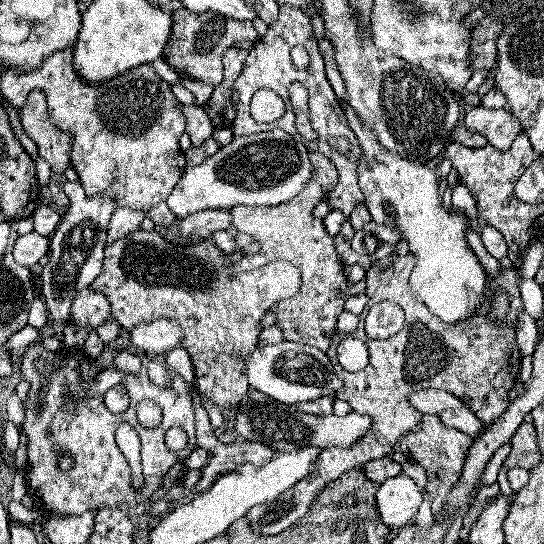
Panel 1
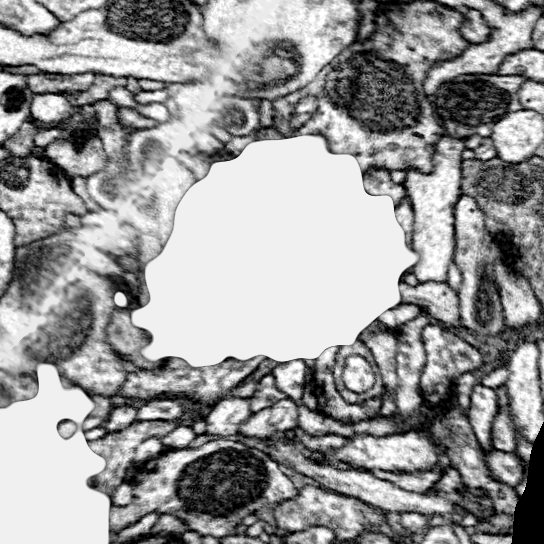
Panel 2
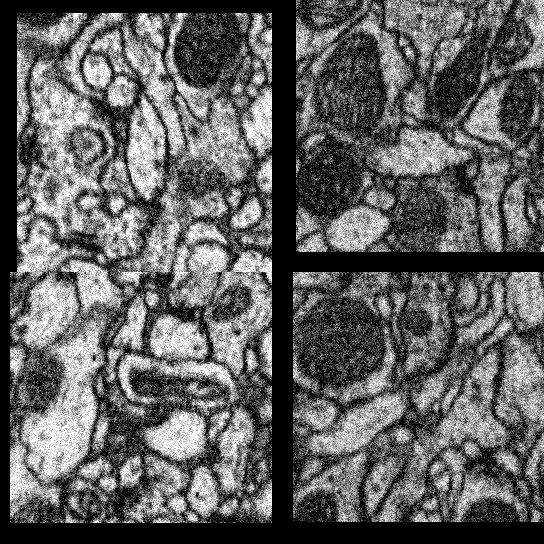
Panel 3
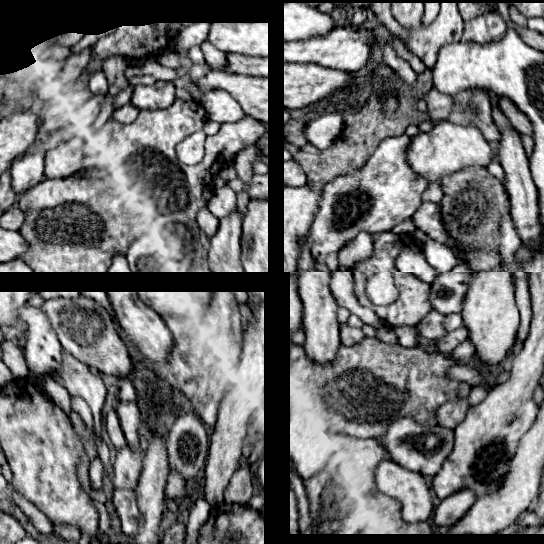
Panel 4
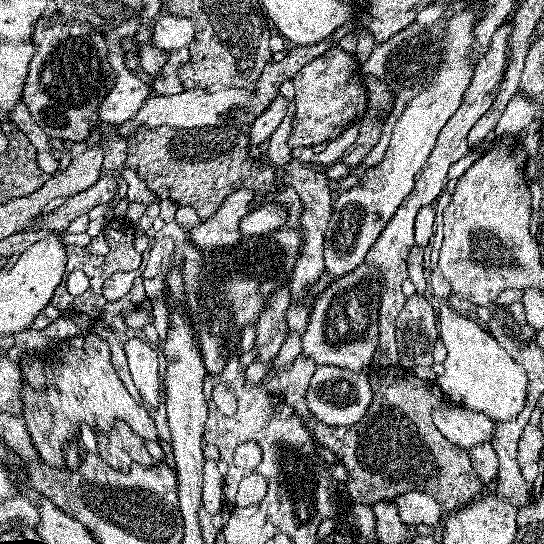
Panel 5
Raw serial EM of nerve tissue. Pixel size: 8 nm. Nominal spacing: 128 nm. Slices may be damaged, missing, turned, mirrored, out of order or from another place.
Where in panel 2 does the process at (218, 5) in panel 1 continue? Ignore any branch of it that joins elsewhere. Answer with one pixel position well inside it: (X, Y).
(6, 100)

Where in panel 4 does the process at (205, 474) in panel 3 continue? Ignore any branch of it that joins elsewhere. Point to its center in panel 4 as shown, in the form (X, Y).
(349, 336)

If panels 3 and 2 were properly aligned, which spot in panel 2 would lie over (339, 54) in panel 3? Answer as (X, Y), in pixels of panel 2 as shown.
(340, 75)

